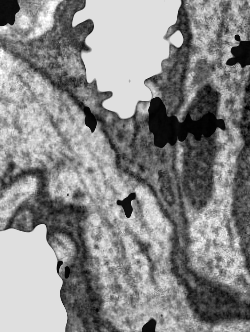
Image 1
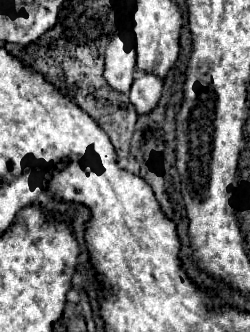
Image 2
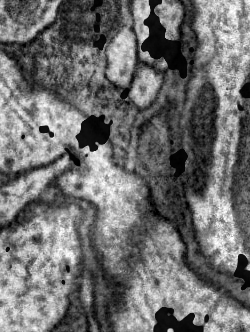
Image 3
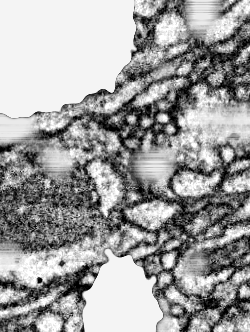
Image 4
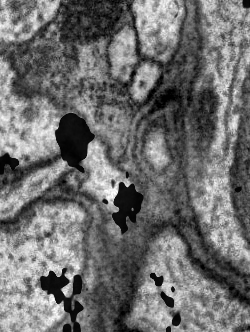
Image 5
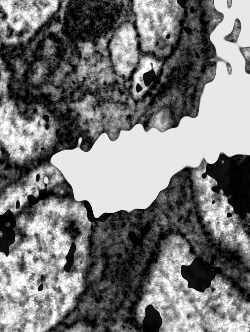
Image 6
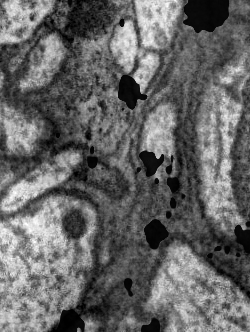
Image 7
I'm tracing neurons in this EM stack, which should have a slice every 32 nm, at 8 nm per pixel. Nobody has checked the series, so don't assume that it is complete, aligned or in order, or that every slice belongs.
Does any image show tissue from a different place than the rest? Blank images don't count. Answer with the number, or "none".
4

